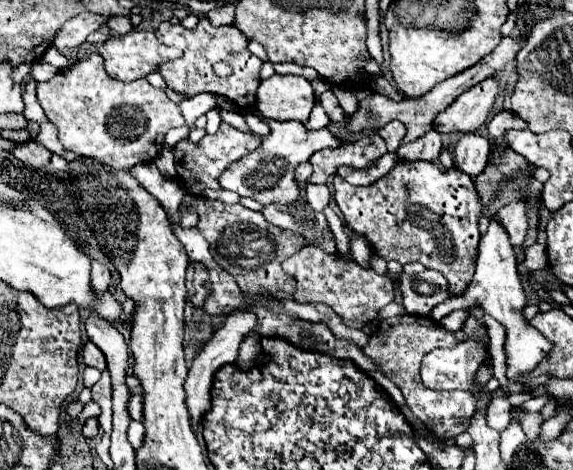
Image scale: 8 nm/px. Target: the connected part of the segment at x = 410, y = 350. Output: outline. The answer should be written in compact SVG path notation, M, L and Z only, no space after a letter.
M471 315L463 327L463 331L459 333L445 333L441 329L441 325L437 321L431 319L415 319L415 317L403 317L403 323L399 325L389 325L389 327L379 327L377 333L373 333L373 337L377 341L381 341L381 347L371 347L371 343L367 347L363 347L365 355L371 357L373 361L379 363L381 371L401 389L409 409L439 437L439 439L449 439L449 437L457 437L461 435L473 415L477 413L477 403L479 403L479 393L475 391L433 391L427 389L421 381L419 375L419 365L421 359L433 349L439 347L455 347L457 343L465 341L465 339L477 339L477 343L485 345L485 351L489 351L489 333L485 329L485 325Z

